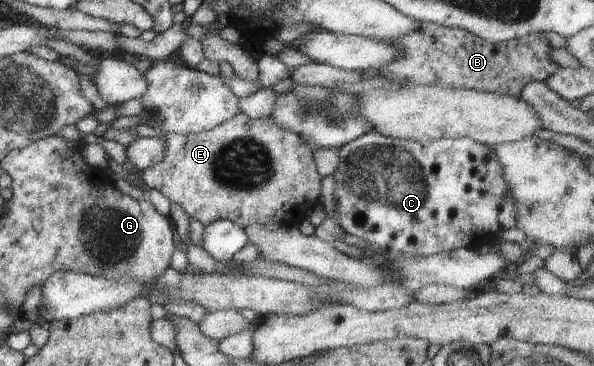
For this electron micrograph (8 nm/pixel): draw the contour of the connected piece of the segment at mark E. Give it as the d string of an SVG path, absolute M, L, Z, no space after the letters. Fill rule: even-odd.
M237 112L234 116L212 127L210 130L203 130L196 134L176 134L175 132L167 132L158 135L158 138L163 143L164 158L162 162L140 171L139 175L143 183L148 186L148 188L160 192L170 204L178 205L184 211L186 217L193 217L194 220L198 220L205 227L217 220L229 220L242 228L246 228L251 224L285 224L297 226L307 219L310 211L318 204L321 177L316 172L314 159L312 158L312 150L300 140L298 135L294 135L293 132L282 130L281 128L276 128L270 116L266 118L250 118L244 113Z

